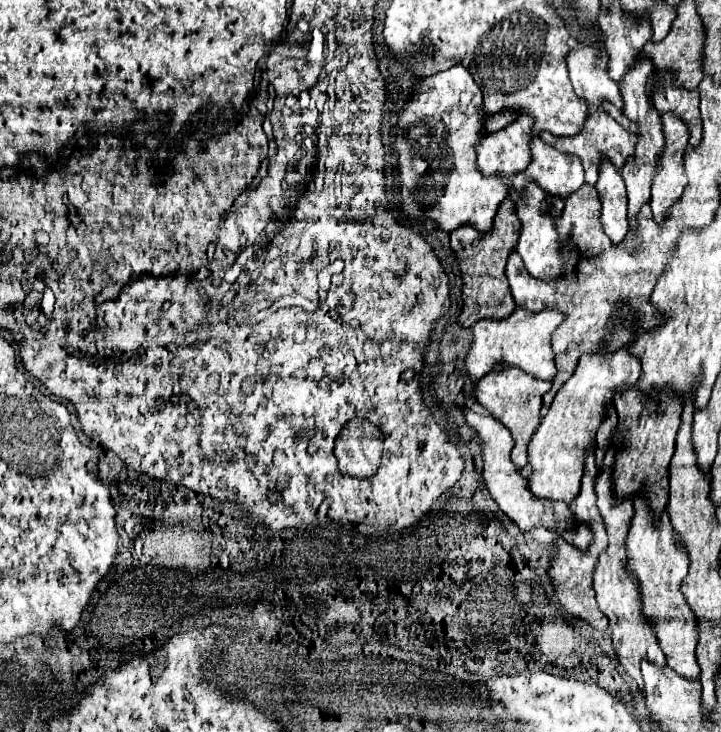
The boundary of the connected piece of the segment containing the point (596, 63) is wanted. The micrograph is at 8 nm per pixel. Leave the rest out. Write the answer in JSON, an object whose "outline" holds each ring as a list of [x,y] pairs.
{"outline":[[[585,43],[583,49],[571,49],[567,55],[569,77],[575,93],[589,103],[589,109],[601,109],[601,101],[607,99],[617,109],[623,107],[619,87],[607,75],[607,53],[595,47],[593,43]]]}

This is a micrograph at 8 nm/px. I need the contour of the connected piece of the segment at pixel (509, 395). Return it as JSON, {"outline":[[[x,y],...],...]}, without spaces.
{"outline":[[[505,367],[505,369],[495,369],[493,373],[487,373],[475,387],[475,395],[479,405],[483,405],[489,413],[493,413],[513,435],[515,447],[511,451],[513,463],[519,467],[527,465],[527,445],[529,439],[533,437],[533,431],[541,423],[541,405],[543,405],[543,395],[551,389],[551,381],[537,379],[519,367]]]}

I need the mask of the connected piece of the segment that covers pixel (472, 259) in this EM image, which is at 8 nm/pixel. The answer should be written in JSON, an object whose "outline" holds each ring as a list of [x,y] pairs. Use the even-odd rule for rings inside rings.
{"outline":[[[505,197],[493,223],[493,231],[481,235],[481,231],[473,231],[473,227],[459,227],[451,233],[451,249],[457,255],[463,273],[463,311],[459,315],[459,325],[471,327],[477,321],[489,319],[505,319],[515,311],[515,303],[509,291],[509,283],[505,277],[505,265],[511,251],[517,247],[517,235],[521,235],[521,221],[517,219],[517,211],[513,207],[513,199]]]}

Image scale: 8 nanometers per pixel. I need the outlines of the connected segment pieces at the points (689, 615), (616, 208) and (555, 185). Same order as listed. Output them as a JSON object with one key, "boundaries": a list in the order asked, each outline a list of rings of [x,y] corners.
{"boundaries":[[[[637,495],[635,499],[635,517],[631,521],[629,537],[627,537],[627,555],[629,555],[629,571],[637,575],[639,587],[641,587],[641,601],[643,601],[643,613],[651,619],[653,631],[659,639],[659,645],[667,657],[667,665],[683,675],[685,679],[697,679],[699,677],[699,663],[695,657],[695,647],[697,647],[697,619],[691,611],[691,607],[685,603],[685,597],[681,595],[681,581],[687,575],[689,569],[689,555],[683,555],[685,549],[677,543],[673,537],[673,527],[669,523],[669,513],[665,509],[665,515],[661,515],[661,523],[653,523],[653,515],[649,515],[649,507],[645,507],[645,499]]],[[[605,161],[601,169],[601,177],[595,187],[603,205],[603,211],[601,211],[603,229],[607,237],[613,241],[613,245],[619,245],[629,231],[625,183],[617,173],[617,169]]],[[[539,137],[533,139],[531,151],[533,151],[533,163],[525,171],[517,173],[513,177],[513,181],[511,181],[513,187],[519,191],[519,195],[521,195],[521,191],[525,191],[527,183],[537,183],[547,195],[561,197],[565,201],[573,191],[577,191],[581,187],[581,183],[583,183],[583,165],[581,165],[581,161],[575,155],[561,153],[561,151],[553,149],[551,145],[543,143]]]]}

